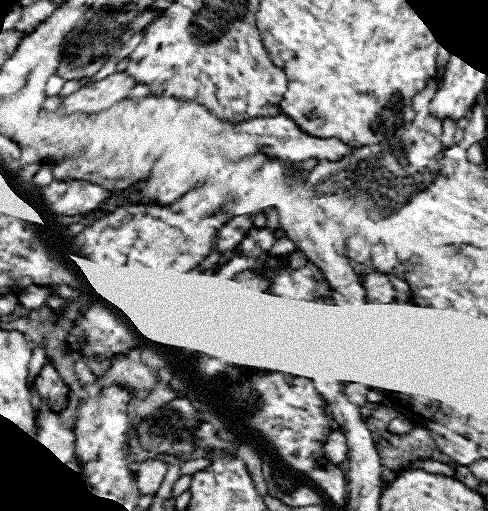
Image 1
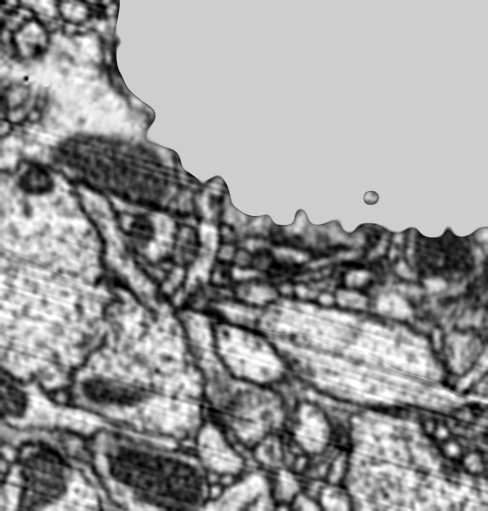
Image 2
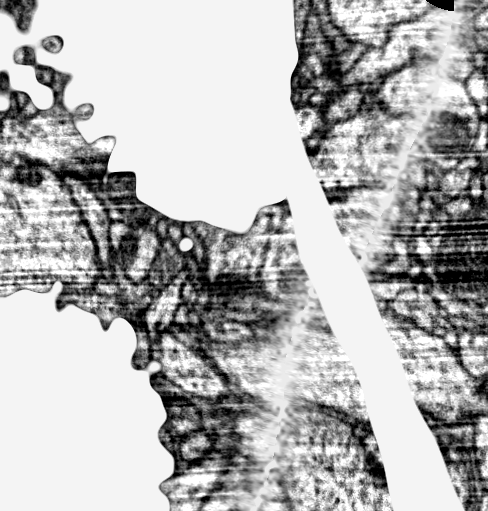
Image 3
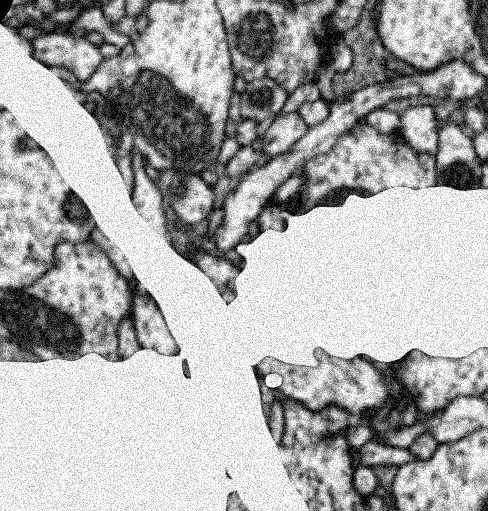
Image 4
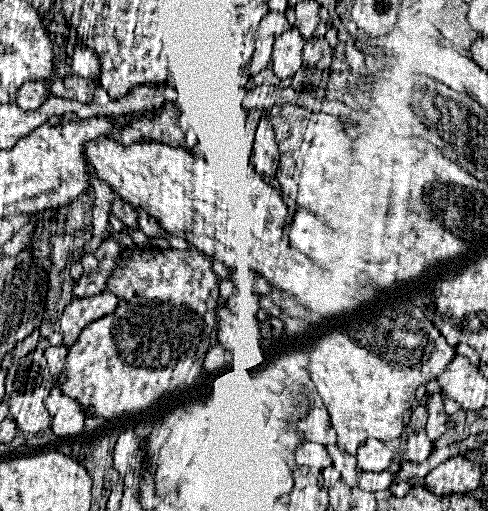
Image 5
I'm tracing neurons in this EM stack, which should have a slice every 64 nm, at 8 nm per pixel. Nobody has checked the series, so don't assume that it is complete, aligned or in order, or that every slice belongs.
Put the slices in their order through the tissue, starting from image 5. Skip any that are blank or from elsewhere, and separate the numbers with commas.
5, 4, 1, 2, 3

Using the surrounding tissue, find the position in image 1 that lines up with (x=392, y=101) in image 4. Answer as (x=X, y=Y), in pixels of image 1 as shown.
(x=352, y=462)

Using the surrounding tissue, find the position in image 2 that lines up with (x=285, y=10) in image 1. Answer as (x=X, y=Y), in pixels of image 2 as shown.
(x=52, y=345)

